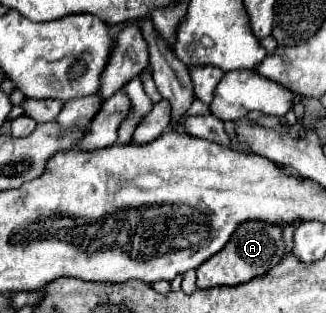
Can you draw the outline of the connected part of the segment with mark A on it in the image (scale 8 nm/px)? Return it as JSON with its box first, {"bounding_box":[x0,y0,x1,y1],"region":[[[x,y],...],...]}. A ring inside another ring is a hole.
{"bounding_box":[197,221,285,287],"region":[[[245,221],[235,229],[227,245],[197,267],[197,287],[217,287],[217,285],[241,285],[253,277],[267,273],[285,257],[285,247],[281,239],[281,227],[265,221]]]}

